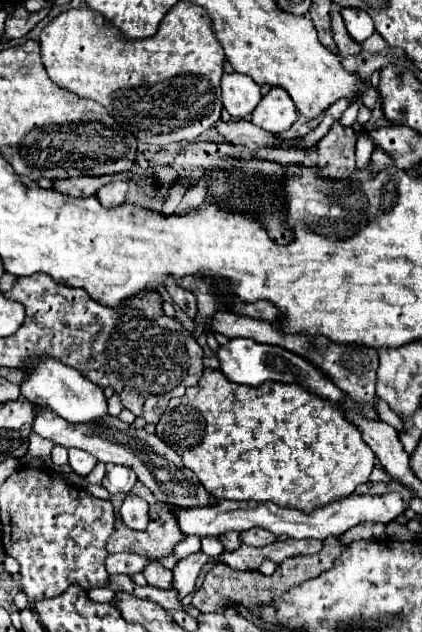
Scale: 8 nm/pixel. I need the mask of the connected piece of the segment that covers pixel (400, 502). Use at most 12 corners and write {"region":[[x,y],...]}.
{"region":[[400,492],[350,494],[304,514],[272,502],[176,510],[184,534],[266,528],[342,536],[404,514]]}

